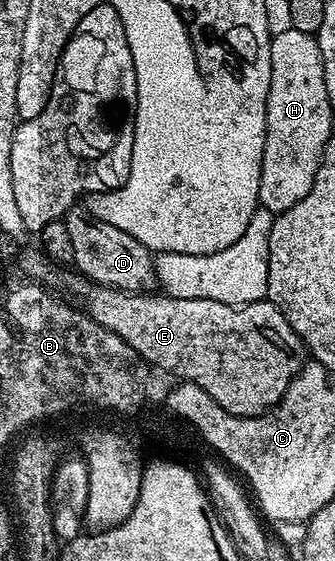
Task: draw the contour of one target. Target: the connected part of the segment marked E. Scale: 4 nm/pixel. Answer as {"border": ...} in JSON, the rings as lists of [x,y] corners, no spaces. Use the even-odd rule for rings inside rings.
{"border":[[[38,248],[23,252],[22,270],[27,279],[57,288],[80,304],[92,320],[116,332],[143,363],[151,362],[175,374],[175,379],[204,388],[220,408],[238,418],[256,418],[273,410],[308,358],[300,336],[268,300],[229,306],[207,298],[172,298],[165,292],[130,293],[91,282],[74,268],[59,269]]]}

